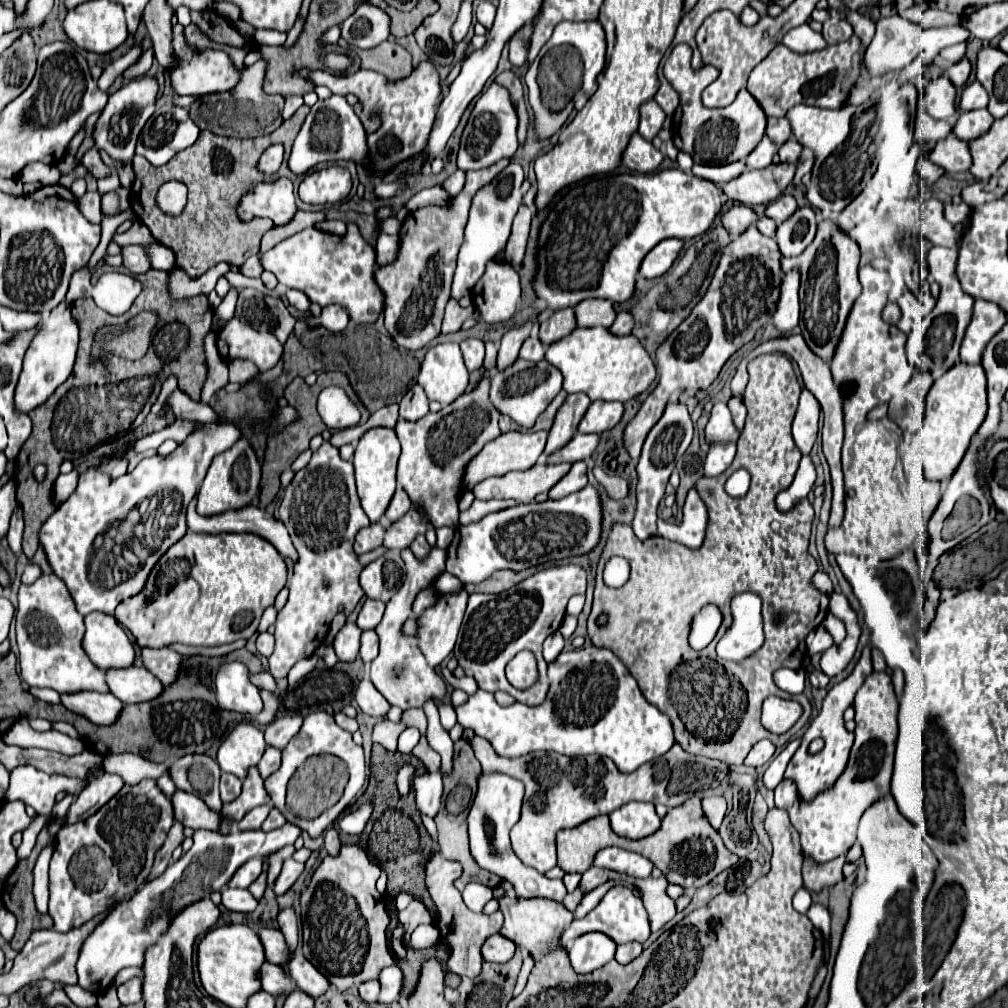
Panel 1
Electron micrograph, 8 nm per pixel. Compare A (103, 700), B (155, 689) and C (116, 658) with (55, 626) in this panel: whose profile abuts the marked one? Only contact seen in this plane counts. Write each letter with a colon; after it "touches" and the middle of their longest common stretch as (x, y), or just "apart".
A: touches (85, 691)
B: touches (107, 682)
C: touches (85, 650)

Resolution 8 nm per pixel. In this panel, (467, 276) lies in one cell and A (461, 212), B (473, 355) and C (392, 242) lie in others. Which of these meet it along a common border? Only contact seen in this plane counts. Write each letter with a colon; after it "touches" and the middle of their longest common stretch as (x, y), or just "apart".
A: touches (463, 236)
B: apart
C: apart

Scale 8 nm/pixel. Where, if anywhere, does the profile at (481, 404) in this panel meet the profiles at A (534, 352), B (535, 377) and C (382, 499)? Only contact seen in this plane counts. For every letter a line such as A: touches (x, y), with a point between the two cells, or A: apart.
A: apart
B: touches (490, 399)
C: touches (399, 456)

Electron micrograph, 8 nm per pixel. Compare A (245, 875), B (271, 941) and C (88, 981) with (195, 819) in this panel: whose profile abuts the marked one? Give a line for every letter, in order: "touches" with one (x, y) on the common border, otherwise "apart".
A: apart
B: apart
C: touches (207, 830)

